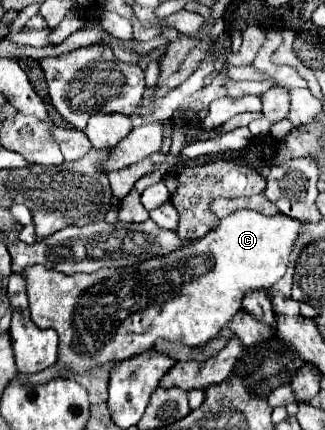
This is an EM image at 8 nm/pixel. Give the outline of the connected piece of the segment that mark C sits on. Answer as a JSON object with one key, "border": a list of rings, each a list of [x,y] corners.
{"border":[[[239,209],[221,219],[219,227],[209,235],[197,239],[191,247],[173,251],[163,257],[147,259],[133,267],[101,269],[97,273],[65,275],[41,265],[25,269],[29,309],[32,321],[41,329],[55,329],[59,335],[59,361],[35,375],[19,375],[21,383],[45,383],[61,377],[65,369],[89,371],[113,361],[129,359],[131,355],[151,349],[159,339],[181,341],[189,347],[205,345],[215,339],[219,331],[241,309],[241,299],[247,289],[269,289],[287,271],[289,255],[301,233],[301,221],[287,215],[261,215],[253,209]]]}

